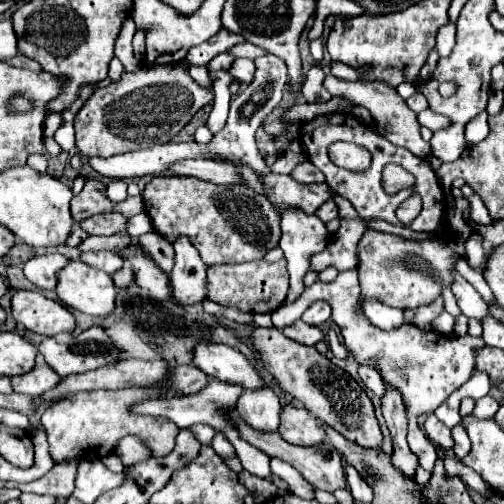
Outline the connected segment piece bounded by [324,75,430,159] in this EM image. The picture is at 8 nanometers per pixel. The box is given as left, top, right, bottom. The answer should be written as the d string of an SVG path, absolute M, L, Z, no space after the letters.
M328 75L326 81L324 81L324 87L334 95L334 97L342 97L354 105L362 105L366 107L374 121L376 121L376 127L380 129L380 133L394 145L400 145L400 147L406 147L408 151L412 151L416 157L420 159L428 159L430 157L430 145L420 137L420 123L418 123L418 115L406 105L406 101L396 93L394 87L390 87L388 83L376 79L376 81L344 81L344 79L338 79L334 75Z

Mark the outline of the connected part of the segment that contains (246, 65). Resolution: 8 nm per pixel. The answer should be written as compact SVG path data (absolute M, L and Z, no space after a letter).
M237 58L229 69L229 73L236 77L241 83L249 85L254 79L255 70L256 68L253 60L248 58Z

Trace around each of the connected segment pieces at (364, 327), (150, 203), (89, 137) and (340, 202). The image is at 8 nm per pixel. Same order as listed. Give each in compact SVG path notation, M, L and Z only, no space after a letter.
M344 271L338 275L334 283L322 283L316 281L312 287L308 287L296 303L282 305L278 311L272 313L274 327L282 329L284 325L292 323L296 317L302 317L302 313L308 309L310 303L316 299L324 299L332 307L332 319L340 327L340 335L344 341L344 347L350 351L350 357L364 367L370 367L378 371L382 381L398 389L406 406L408 418L408 445L410 449L420 457L420 465L432 473L432 467L438 459L436 447L426 437L426 433L418 425L418 416L423 413L435 411L456 389L460 389L470 377L476 367L476 351L486 347L484 339L476 337L454 337L454 335L440 335L434 331L424 331L414 325L400 325L392 331L382 331L374 327L364 315L358 313L358 297L360 297L360 285L358 275L354 271Z
M162 175L148 181L142 199L154 231L170 243L182 235L188 237L208 267L258 261L266 249L276 247L280 213L264 199L264 195L248 191L246 187L216 185L188 175Z
M180 65L172 67L142 67L136 73L122 73L122 77L116 83L110 83L108 87L102 87L100 91L94 91L94 95L84 103L84 107L74 117L74 129L76 129L76 147L86 157L112 157L118 153L148 149L152 145L164 145L170 143L180 129L194 117L198 109L212 103L214 95L212 89L202 89L198 83L188 75L188 71Z
M337 194L332 195L332 200L337 204L341 218L358 219L358 213L348 200Z

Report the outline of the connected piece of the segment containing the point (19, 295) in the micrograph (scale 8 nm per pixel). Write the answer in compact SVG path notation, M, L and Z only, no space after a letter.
M16 291L12 297L12 315L20 327L46 337L76 329L72 311L38 291Z

